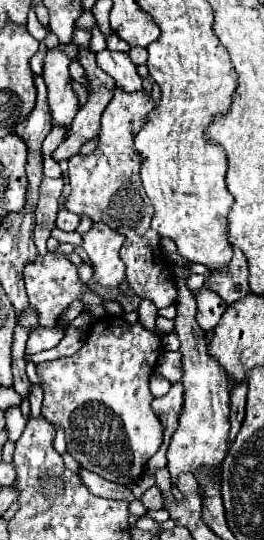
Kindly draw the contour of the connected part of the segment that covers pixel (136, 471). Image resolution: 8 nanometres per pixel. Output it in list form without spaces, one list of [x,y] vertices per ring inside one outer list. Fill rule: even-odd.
[[[104,315],[100,317],[88,333],[82,349],[70,357],[56,361],[46,361],[36,367],[44,389],[42,415],[64,429],[68,453],[86,469],[118,485],[132,485],[136,477],[144,473],[146,461],[162,445],[162,427],[152,411],[150,377],[160,357],[160,337],[148,331],[140,323],[126,323],[122,317]]]

